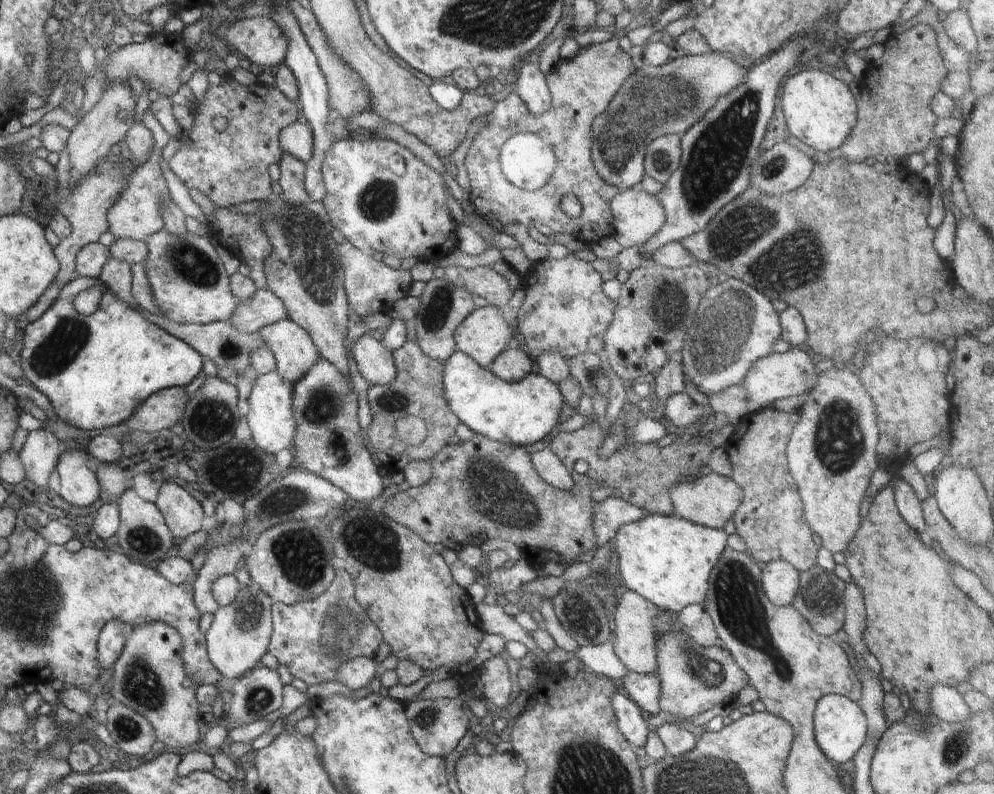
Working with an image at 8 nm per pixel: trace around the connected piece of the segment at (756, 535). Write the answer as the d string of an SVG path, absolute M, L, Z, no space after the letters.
M764 407L744 415L737 423L731 437L724 446L725 452L732 463L732 479L742 489L742 502L733 514L736 533L746 543L747 553L756 561L766 564L776 559L785 560L794 565L799 571L805 571L817 564L818 547L814 546L811 528L808 528L804 514L802 514L802 500L794 478L788 470L786 460L787 444L793 432L794 424L798 420L798 412L784 413L773 407Z

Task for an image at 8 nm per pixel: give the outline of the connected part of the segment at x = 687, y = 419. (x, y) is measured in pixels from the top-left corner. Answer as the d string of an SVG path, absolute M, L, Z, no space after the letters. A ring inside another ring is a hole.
M686 392L671 394L665 402L665 416L670 420L670 424L674 424L680 432L685 426L690 426L712 413L709 406L702 408L690 399Z

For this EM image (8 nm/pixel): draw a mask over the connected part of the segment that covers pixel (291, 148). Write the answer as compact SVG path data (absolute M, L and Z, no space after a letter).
M296 120L296 122L282 127L279 138L284 153L295 156L303 163L312 158L314 135L310 126L304 122Z

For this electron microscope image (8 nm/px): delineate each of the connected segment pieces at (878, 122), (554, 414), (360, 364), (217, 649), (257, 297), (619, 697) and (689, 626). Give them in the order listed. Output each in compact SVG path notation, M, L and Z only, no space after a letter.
M909 23L893 30L892 35L884 42L884 47L882 56L875 61L870 60L861 76L857 97L857 123L840 147L842 157L849 161L870 161L877 153L890 160L907 158L914 153L925 154L926 146L934 136L932 130L938 116L932 112L931 100L940 91L939 86L949 73L938 51L936 33L924 23Z
M456 350L443 367L443 395L447 407L473 433L483 434L504 445L524 447L542 440L558 426L564 399L559 388L540 373L530 372L522 380L506 382Z
M371 335L360 336L351 352L358 372L370 385L387 385L395 379L397 368L392 350Z
M254 581L248 587L242 587L237 594L236 600L232 604L218 607L213 614L213 621L211 622L208 632L205 634L207 642L207 655L214 668L226 678L240 678L247 674L252 669L259 666L260 659L266 654L268 650L268 643L273 631L273 620L271 615L271 607L273 600L262 589L259 589Z
M256 289L245 301L238 301L233 315L228 322L238 330L256 333L259 328L271 325L286 317L281 300L270 290Z
M618 690L612 699L619 729L634 747L645 746L648 736L646 716L641 708L624 692Z
M689 604L685 606L679 614L678 624L684 626L684 632L690 640L703 647L711 647L716 644L716 630L712 617L705 609L705 605Z

